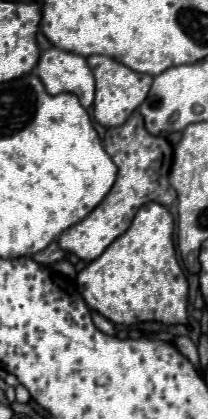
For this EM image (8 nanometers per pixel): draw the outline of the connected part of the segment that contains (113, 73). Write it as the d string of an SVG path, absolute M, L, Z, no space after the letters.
M90 55L88 65L95 79L94 119L104 127L122 125L130 117L130 113L138 109L140 103L146 99L152 85L152 77L146 73L136 73L106 55Z

